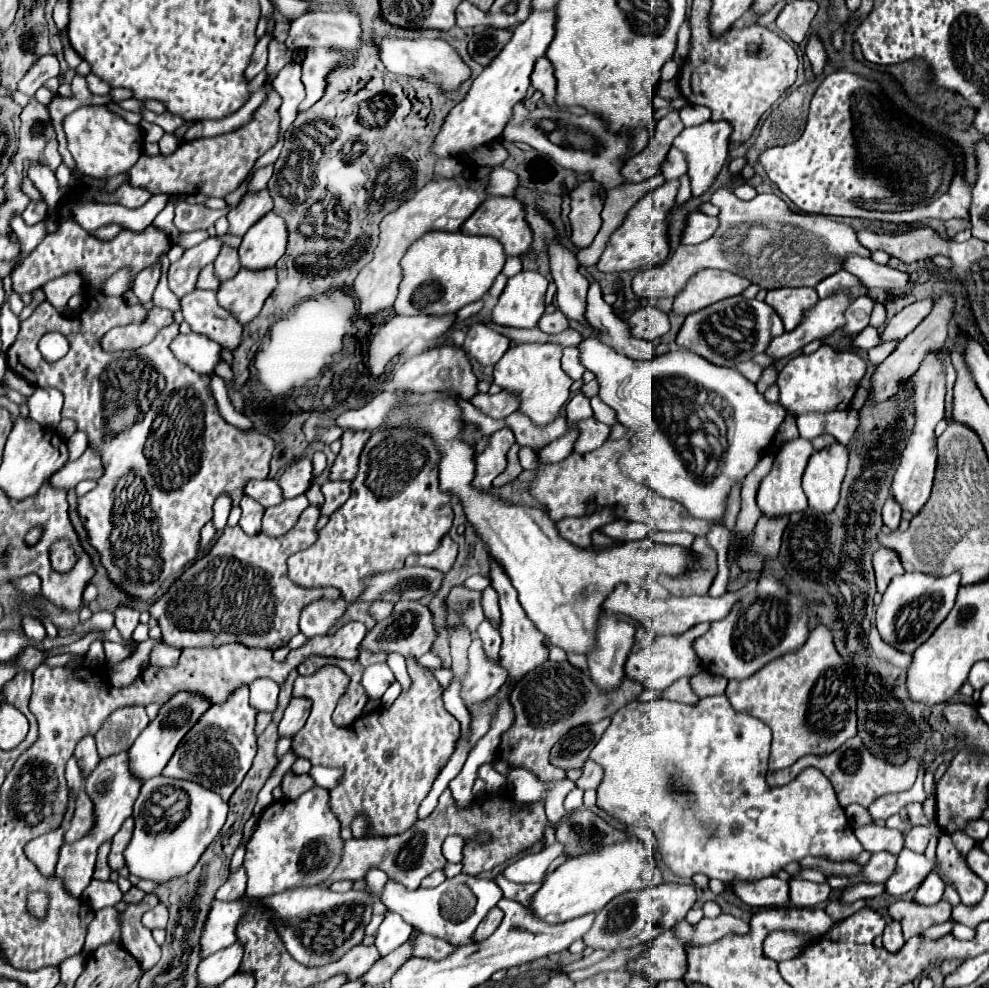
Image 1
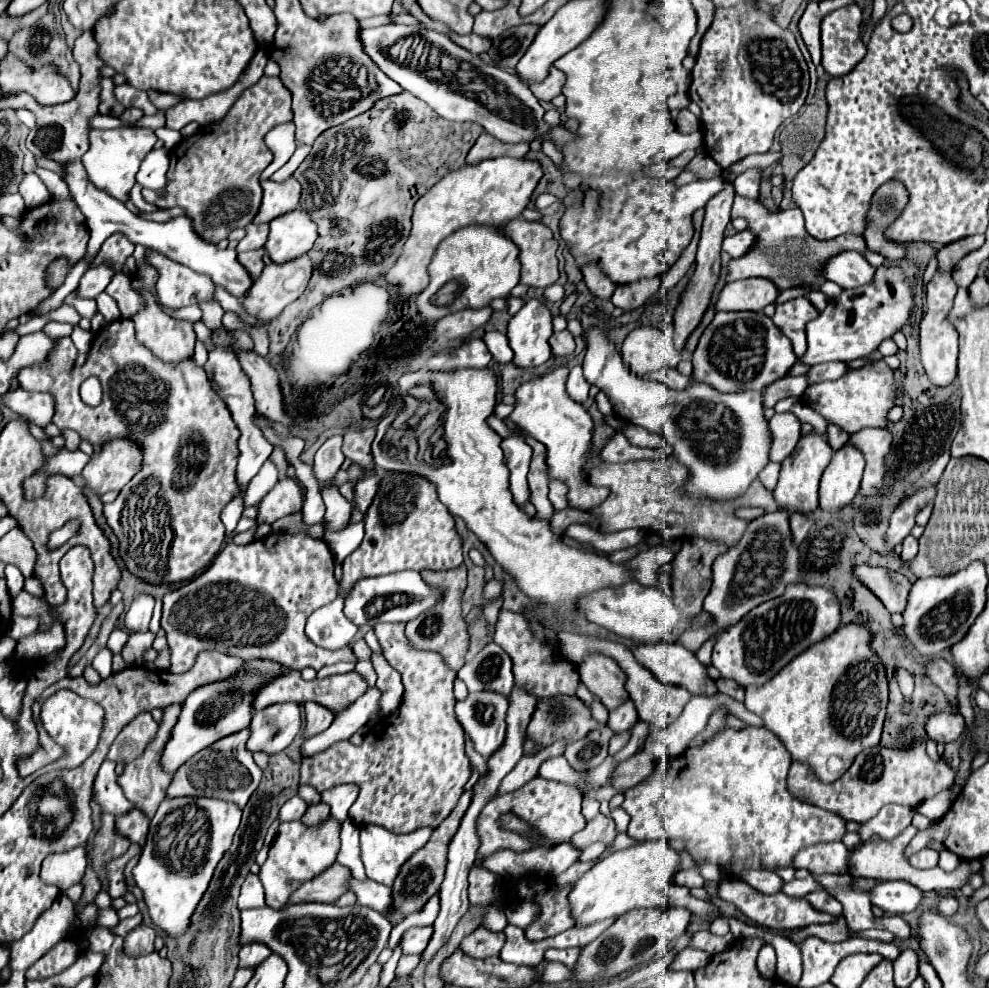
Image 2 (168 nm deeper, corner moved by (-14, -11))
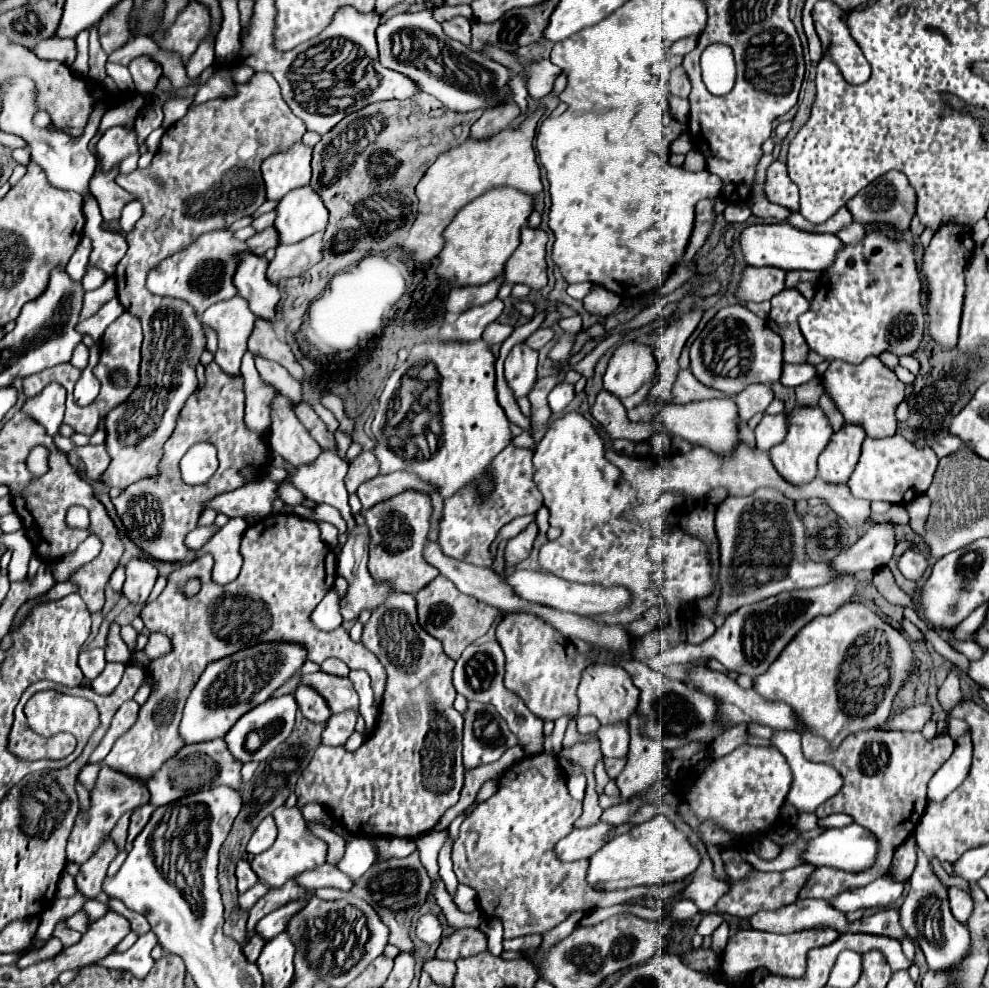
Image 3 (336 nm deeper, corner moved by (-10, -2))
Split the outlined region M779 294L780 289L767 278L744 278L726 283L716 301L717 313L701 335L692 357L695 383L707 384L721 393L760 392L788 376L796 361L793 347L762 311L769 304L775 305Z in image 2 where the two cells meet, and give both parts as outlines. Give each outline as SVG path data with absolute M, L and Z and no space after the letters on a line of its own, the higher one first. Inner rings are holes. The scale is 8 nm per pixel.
M744 278L726 283L715 308L717 311L761 312L769 304L774 304L780 289L767 278Z
M717 311L711 324L701 335L696 348L692 357L692 377L695 383L707 384L707 387L721 393L763 391L764 388L769 387L769 384L788 376L796 361L790 340L778 330L773 320L763 311Z

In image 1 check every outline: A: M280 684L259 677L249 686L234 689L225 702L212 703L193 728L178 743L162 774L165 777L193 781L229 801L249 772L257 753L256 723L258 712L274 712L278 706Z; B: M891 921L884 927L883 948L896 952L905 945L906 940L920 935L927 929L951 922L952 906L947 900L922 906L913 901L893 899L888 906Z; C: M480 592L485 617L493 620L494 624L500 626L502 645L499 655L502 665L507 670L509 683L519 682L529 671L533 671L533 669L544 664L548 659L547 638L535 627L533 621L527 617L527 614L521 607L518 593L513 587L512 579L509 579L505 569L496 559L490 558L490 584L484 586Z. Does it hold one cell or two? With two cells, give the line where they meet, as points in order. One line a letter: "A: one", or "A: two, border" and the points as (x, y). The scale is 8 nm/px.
A: two, border (248, 686), (249, 704), (257, 712)
B: two, border (892, 919), (894, 918), (900, 924), (902, 935), (906, 939)
C: two, border (489, 584), (497, 596), (500, 612), (499, 624)

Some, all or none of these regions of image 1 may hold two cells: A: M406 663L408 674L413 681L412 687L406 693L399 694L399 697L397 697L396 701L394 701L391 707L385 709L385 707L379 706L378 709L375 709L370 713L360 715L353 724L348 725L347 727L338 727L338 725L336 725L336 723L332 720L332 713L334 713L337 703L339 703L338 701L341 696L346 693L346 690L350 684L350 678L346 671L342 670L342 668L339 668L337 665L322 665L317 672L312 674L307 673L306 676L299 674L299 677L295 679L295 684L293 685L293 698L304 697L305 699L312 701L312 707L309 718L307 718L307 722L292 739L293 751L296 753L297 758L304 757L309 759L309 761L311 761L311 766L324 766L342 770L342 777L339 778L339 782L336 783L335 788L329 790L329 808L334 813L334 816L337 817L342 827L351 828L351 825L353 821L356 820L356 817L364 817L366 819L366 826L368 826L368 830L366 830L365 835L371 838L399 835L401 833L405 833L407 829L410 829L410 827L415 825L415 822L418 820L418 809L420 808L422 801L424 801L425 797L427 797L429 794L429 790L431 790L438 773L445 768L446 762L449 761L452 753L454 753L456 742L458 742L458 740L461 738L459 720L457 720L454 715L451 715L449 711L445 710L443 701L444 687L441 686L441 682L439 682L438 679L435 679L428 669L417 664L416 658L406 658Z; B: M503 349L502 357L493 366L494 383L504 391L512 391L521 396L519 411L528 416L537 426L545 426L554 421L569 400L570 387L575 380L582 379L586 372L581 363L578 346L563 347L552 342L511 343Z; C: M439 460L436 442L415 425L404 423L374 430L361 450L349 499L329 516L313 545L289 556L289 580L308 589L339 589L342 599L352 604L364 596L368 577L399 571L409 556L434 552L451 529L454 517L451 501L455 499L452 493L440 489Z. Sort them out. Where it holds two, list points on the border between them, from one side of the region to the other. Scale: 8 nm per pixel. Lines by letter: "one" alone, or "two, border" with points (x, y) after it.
A: one
B: two, border (564, 347), (561, 350), (560, 365), (573, 381)
C: one

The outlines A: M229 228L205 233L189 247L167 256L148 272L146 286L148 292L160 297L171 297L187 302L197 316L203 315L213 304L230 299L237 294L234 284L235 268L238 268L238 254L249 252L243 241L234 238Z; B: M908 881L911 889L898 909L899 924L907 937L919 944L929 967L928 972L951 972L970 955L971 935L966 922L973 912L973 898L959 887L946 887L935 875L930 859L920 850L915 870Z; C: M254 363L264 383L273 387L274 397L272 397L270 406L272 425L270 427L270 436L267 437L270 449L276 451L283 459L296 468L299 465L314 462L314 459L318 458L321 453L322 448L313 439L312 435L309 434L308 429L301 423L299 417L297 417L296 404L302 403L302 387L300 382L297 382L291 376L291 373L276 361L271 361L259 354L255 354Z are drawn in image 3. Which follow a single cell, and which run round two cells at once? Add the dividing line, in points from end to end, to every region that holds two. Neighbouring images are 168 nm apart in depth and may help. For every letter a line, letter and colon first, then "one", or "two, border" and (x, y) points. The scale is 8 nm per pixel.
A: one
B: two, border (948, 888), (947, 900), (949, 908), (952, 914), (965, 924)
C: two, border (273, 388), (278, 388), (295, 404)

